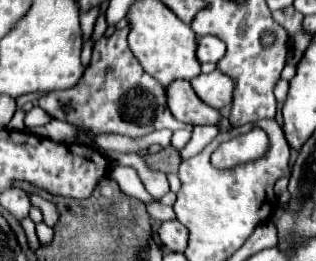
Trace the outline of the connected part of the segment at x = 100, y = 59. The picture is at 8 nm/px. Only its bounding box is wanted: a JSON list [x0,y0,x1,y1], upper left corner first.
[39,27,193,145]

